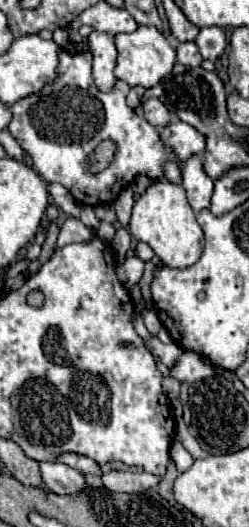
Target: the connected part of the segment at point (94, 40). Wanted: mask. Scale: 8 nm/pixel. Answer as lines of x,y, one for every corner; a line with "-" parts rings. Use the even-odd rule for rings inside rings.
93,31
89,35
89,49
93,53
93,77
95,85
103,93
111,93
115,87
115,65
117,65
117,51
113,43
113,35

